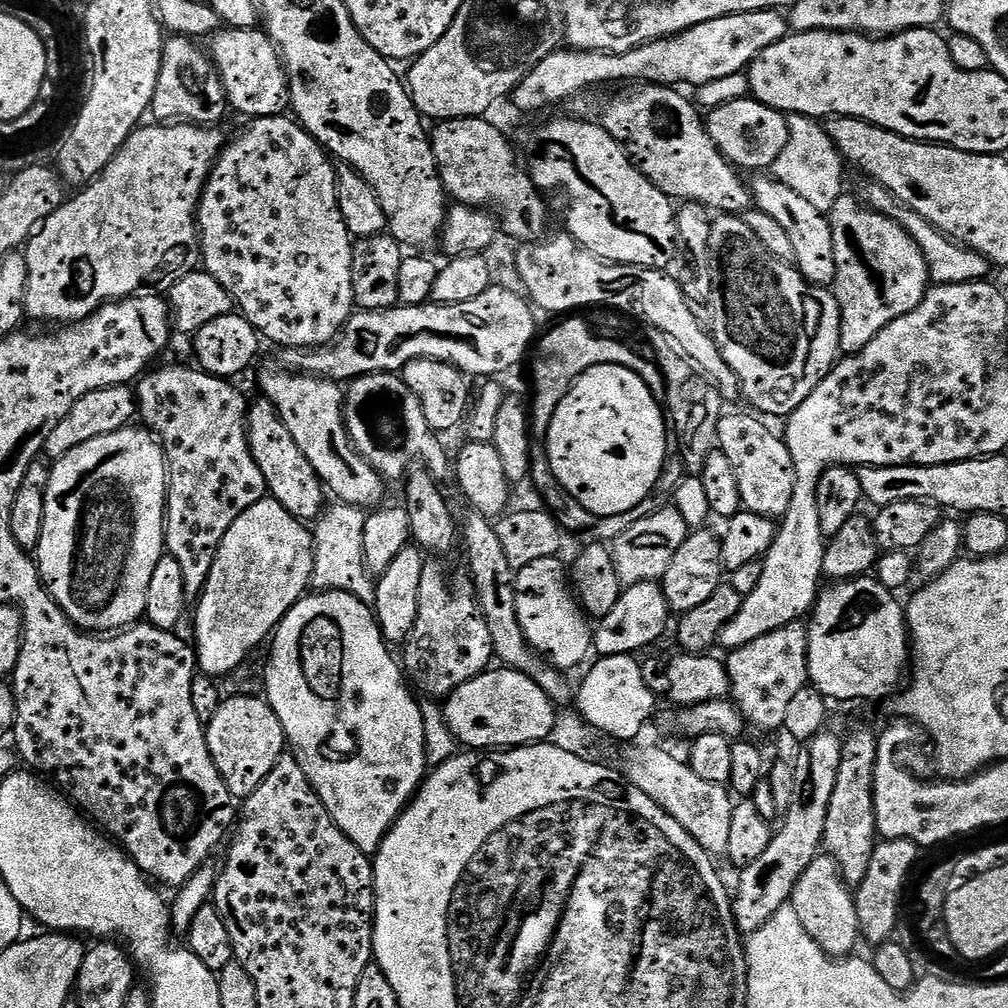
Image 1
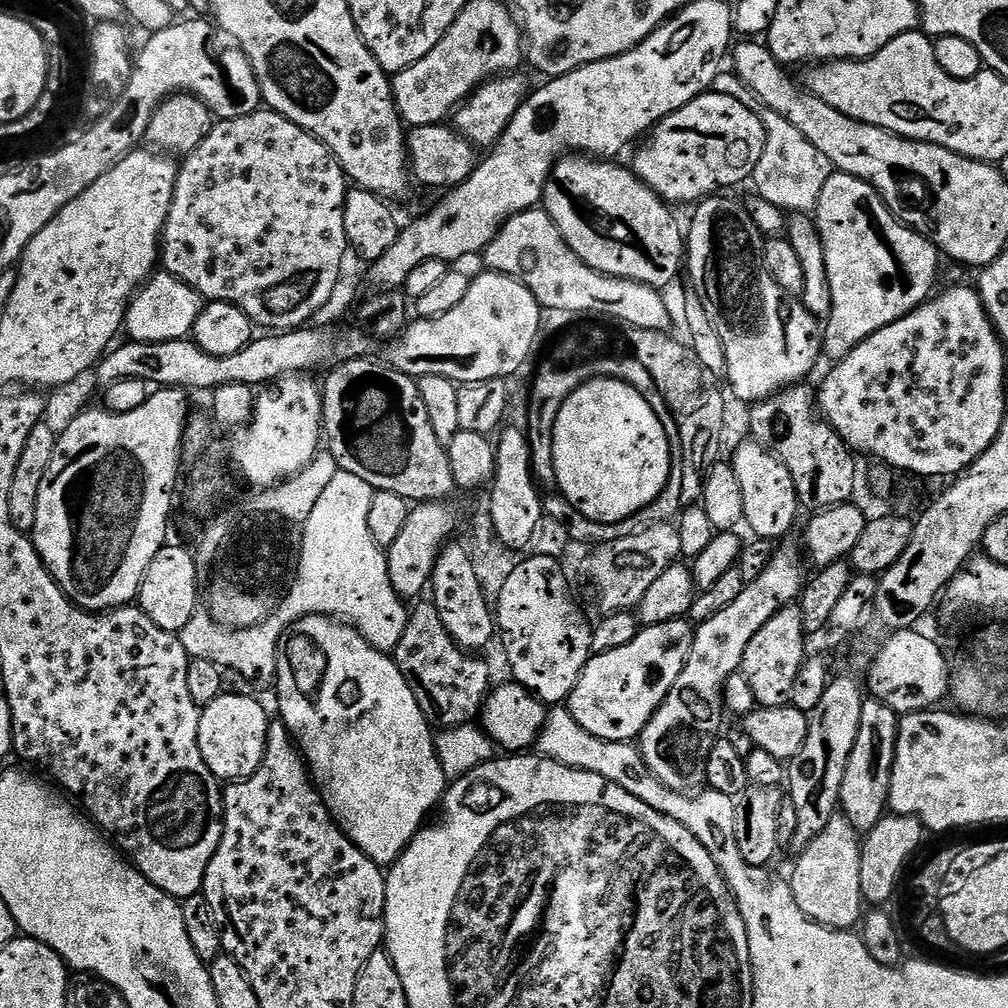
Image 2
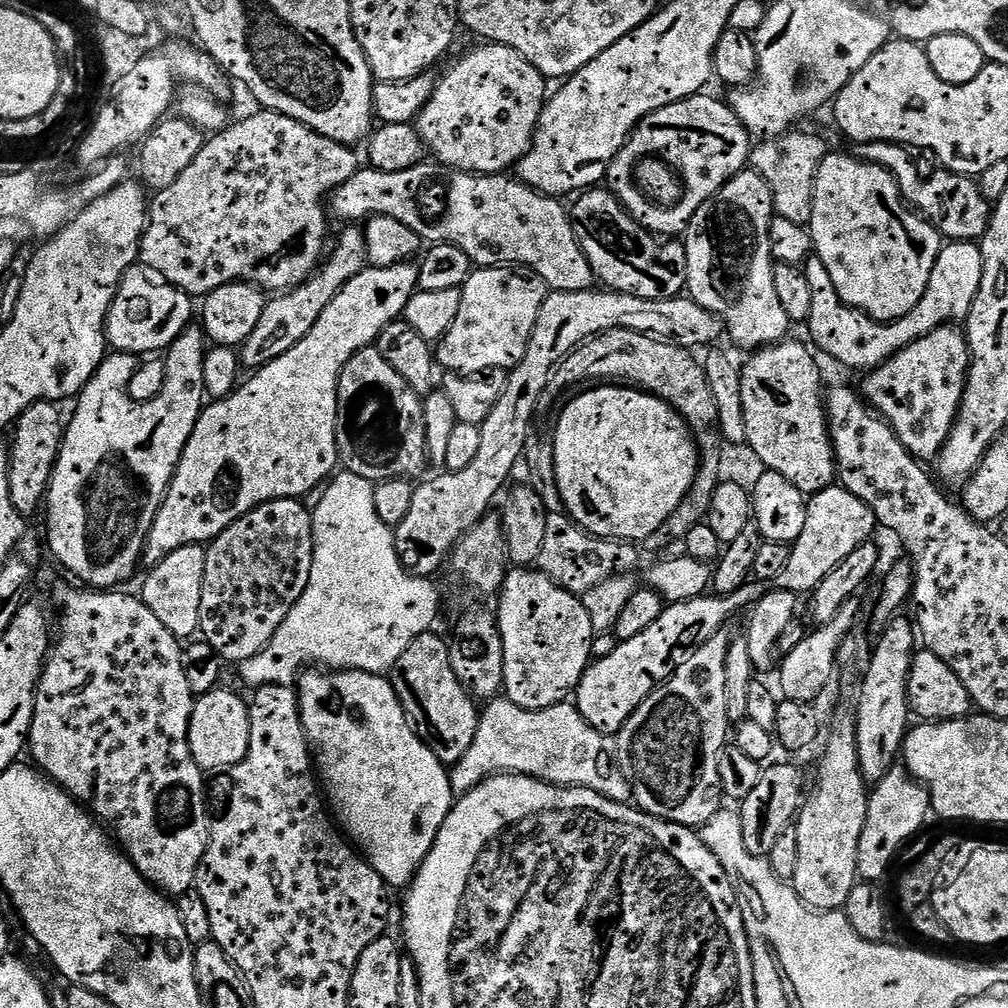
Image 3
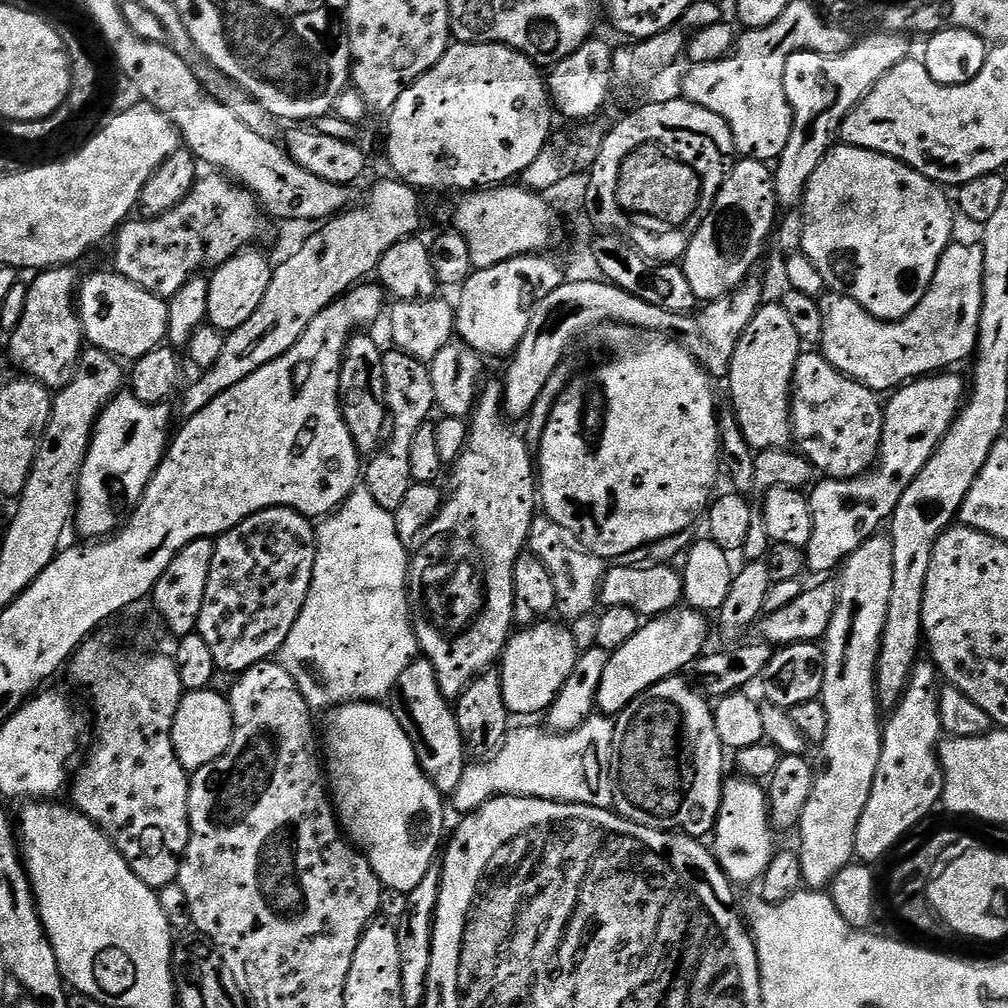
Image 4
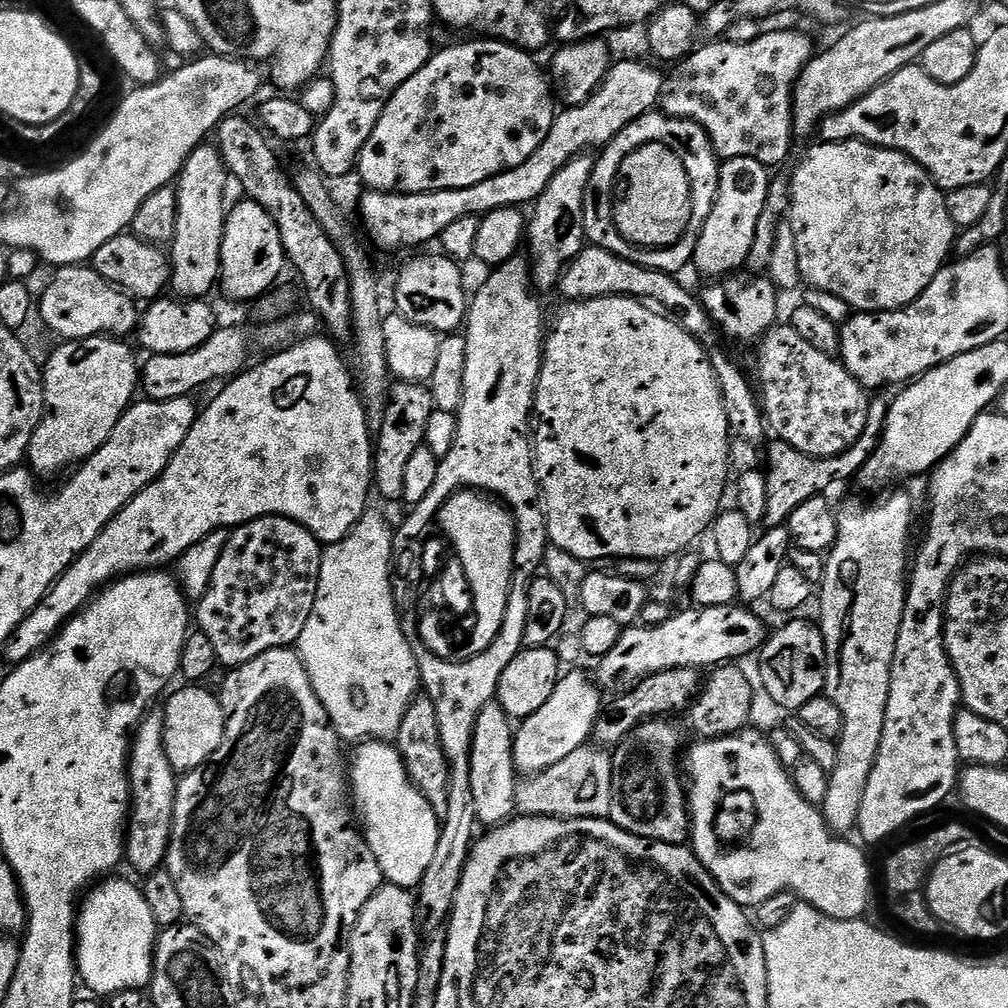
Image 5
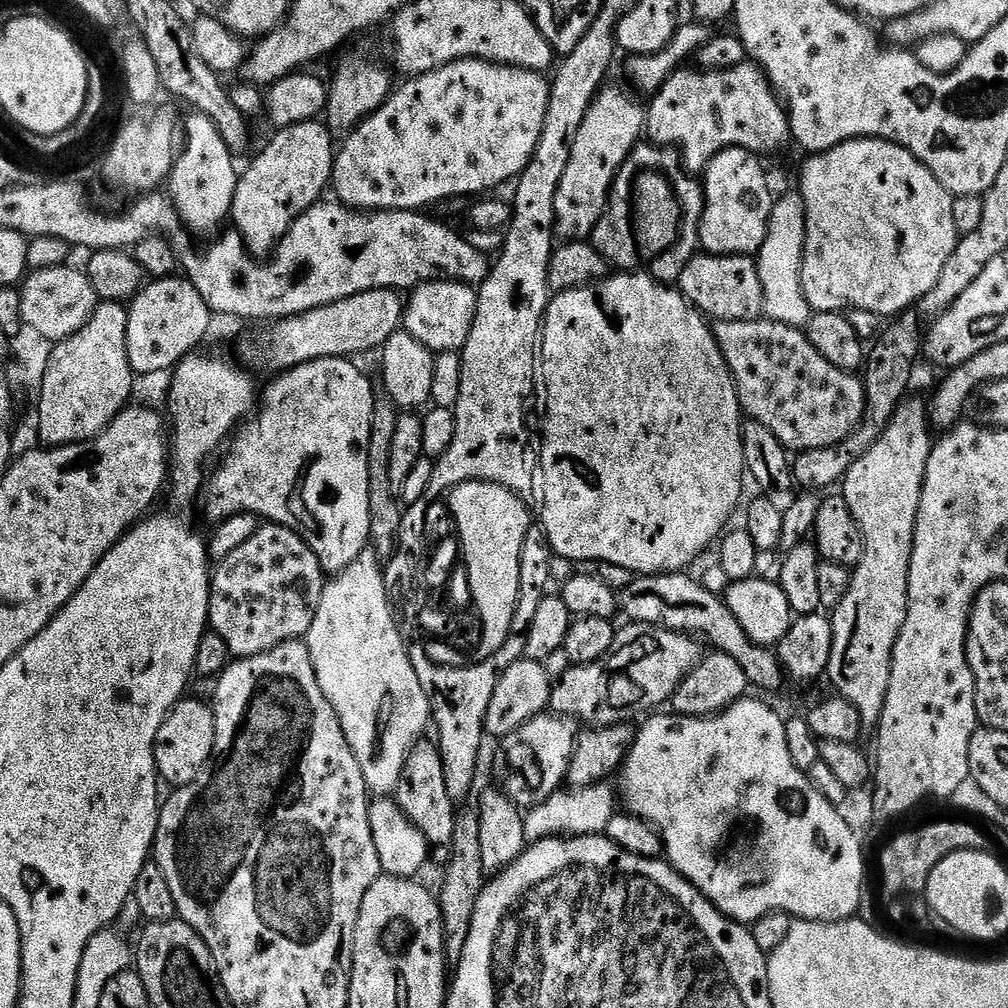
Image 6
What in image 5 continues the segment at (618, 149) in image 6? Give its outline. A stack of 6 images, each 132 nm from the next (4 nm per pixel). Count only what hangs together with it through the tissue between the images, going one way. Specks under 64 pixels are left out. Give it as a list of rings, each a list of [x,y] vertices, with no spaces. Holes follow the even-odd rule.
[[[591,155],[576,156],[554,178],[550,178],[550,186],[542,190],[534,207],[530,212],[530,223],[526,228],[526,236],[532,239],[532,252],[530,260],[532,279],[535,287],[548,292],[557,287],[560,276],[564,273],[564,266],[571,262],[586,247],[584,234],[584,199],[590,182],[592,165],[594,163]]]

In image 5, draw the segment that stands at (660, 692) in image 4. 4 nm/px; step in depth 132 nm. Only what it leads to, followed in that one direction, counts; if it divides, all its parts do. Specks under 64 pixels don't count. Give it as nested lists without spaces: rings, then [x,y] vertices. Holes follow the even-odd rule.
[[[668,718],[646,720],[616,745],[612,758],[610,819],[622,830],[663,844],[687,845],[690,809],[682,779],[680,732]]]

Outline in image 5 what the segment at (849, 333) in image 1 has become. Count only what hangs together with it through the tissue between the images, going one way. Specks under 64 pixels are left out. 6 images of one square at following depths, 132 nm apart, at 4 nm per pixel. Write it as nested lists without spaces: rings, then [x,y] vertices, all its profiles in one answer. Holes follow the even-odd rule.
[[[834,140],[819,143],[801,158],[796,174],[790,178],[792,190],[790,231],[796,235],[798,266],[803,283],[817,292],[829,292],[842,298],[842,302],[846,302],[849,309],[856,312],[896,312],[899,308],[905,308],[907,304],[913,304],[922,294],[922,290],[930,286],[932,279],[940,273],[940,269],[949,263],[954,252],[958,229],[956,223],[950,218],[950,210],[946,210],[945,193],[911,156],[906,156],[903,152],[894,152],[890,148],[878,148],[874,144],[865,144],[862,140]]]

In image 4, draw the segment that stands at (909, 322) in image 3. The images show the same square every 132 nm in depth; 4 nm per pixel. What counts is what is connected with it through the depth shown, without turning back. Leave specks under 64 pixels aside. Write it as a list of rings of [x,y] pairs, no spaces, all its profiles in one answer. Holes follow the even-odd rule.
[[[953,242],[949,244],[948,249],[942,254],[942,258],[938,262],[938,270],[934,274],[934,278],[930,282],[930,286],[926,290],[926,294],[922,298],[922,302],[918,302],[918,306],[906,318],[901,320],[882,320],[874,318],[862,306],[858,306],[858,302],[854,302],[854,298],[846,298],[840,292],[831,290],[825,291],[824,295],[819,297],[820,309],[822,310],[822,338],[818,345],[819,351],[825,356],[833,366],[835,366],[842,374],[846,374],[851,380],[858,381],[862,386],[866,386],[872,392],[877,394],[888,394],[893,390],[926,376],[939,373],[941,370],[948,370],[951,364],[960,364],[964,359],[971,357],[976,350],[976,339],[978,338],[978,330],[980,329],[980,315],[982,314],[982,298],[984,297],[984,250],[979,243],[976,244],[959,244]]]

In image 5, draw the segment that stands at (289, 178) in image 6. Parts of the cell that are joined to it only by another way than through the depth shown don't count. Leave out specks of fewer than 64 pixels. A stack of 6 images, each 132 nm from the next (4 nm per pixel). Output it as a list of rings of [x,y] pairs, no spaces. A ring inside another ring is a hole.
[[[244,198],[241,201],[233,208],[231,205],[224,221],[218,288],[232,300],[256,300],[259,296],[267,297],[273,291],[271,288],[275,286],[276,279],[286,269],[286,257],[282,234],[278,234],[272,213],[253,200]]]

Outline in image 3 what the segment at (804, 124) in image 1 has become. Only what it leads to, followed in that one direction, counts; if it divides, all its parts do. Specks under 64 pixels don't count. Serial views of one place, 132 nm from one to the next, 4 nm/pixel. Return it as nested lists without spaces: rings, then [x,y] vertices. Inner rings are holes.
[[[789,130],[782,136],[765,139],[757,143],[752,149],[750,157],[751,167],[770,186],[772,195],[772,207],[775,215],[786,218],[790,222],[798,222],[805,226],[812,223],[812,199],[814,198],[814,178],[818,174],[818,166],[822,166],[825,156],[829,155],[830,148],[824,145],[820,136],[811,136],[808,132],[801,130]]]

